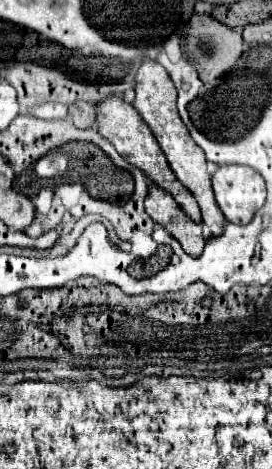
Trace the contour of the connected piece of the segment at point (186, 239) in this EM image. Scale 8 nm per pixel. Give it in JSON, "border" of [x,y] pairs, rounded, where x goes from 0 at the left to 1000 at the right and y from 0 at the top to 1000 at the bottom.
{"border":[[[577,394],[548,403],[548,416],[533,424],[533,450],[570,475],[599,480],[607,493],[665,518],[688,544],[732,548],[732,539],[746,539],[754,505],[746,505],[739,484],[710,475],[658,446],[651,429],[629,416],[614,416],[599,403],[577,403]]]}

